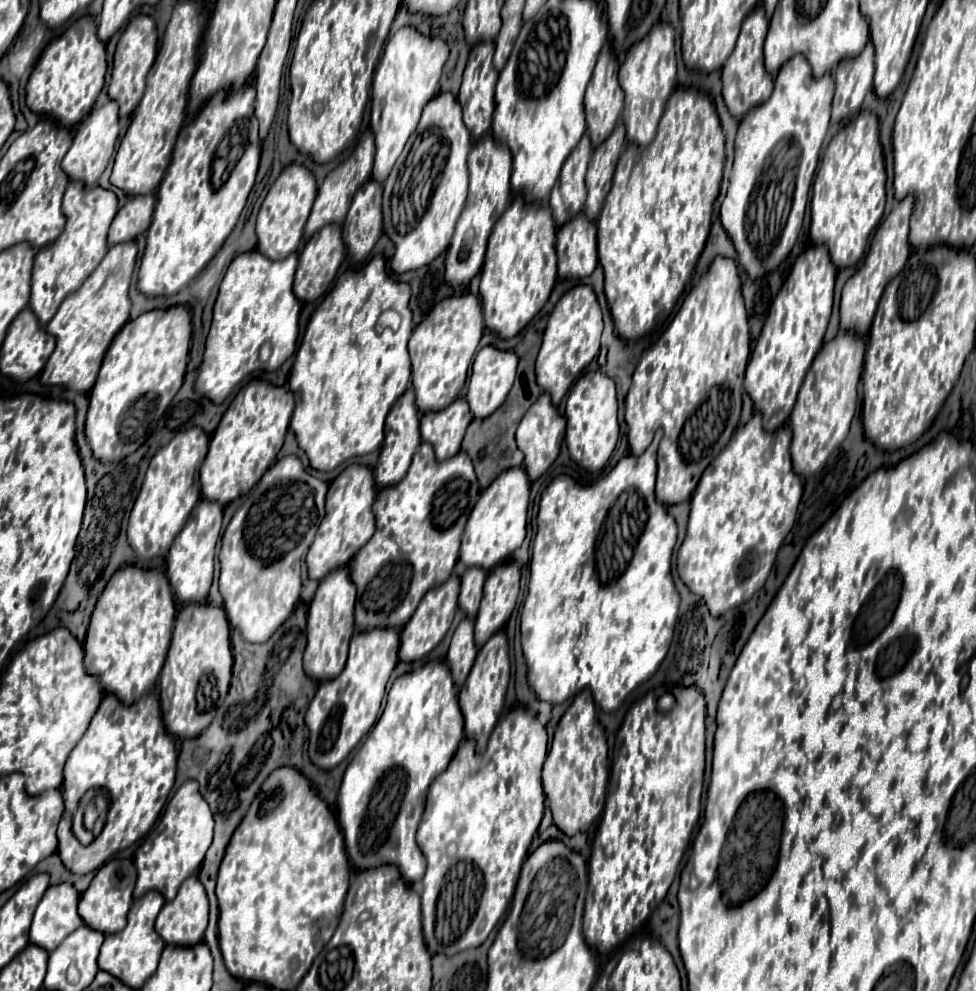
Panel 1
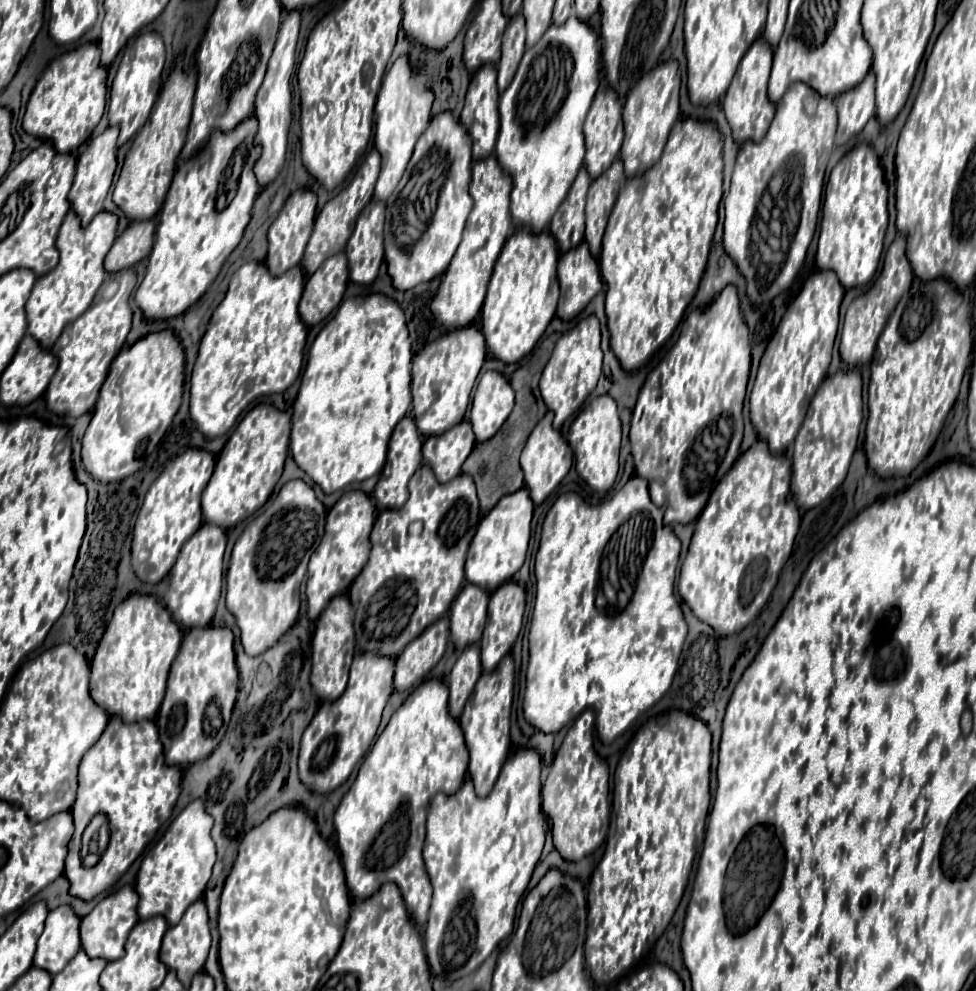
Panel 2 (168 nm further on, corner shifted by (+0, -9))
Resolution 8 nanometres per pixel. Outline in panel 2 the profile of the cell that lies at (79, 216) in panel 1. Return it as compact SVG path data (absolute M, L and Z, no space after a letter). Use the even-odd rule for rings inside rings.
M72 209L68 211L56 239L60 261L52 271L38 277L26 303L28 333L34 335L34 339L38 339L42 347L50 349L58 339L58 335L62 333L64 325L78 319L92 303L94 293L98 291L98 287L106 277L104 257L116 239L116 227L118 227L118 217L110 211L100 211L86 227L80 225L80 219L78 215L74 215Z

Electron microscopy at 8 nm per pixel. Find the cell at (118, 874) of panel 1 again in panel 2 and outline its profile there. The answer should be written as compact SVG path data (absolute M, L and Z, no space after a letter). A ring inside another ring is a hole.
M124 885L118 891L102 897L96 907L82 917L80 923L80 939L82 939L82 949L90 957L104 957L106 961L120 959L124 955L124 943L130 933L130 929L138 923L136 915L136 905L138 905L138 893L134 891L132 885Z

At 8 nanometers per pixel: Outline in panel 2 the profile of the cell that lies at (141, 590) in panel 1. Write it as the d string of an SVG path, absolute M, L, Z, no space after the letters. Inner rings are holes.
M132 593L126 597L112 613L110 623L106 625L106 631L96 647L92 667L90 667L90 695L92 699L110 715L118 715L124 723L134 723L142 719L154 719L156 711L164 699L166 691L166 677L170 671L170 665L178 653L182 641L182 631L174 619L170 619L170 613L158 603L156 597L144 595L144 593Z

